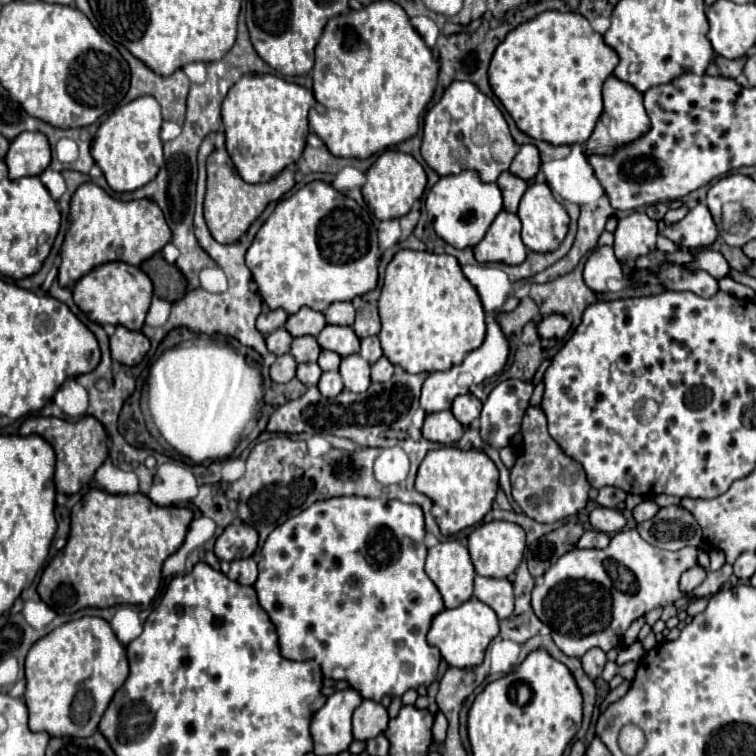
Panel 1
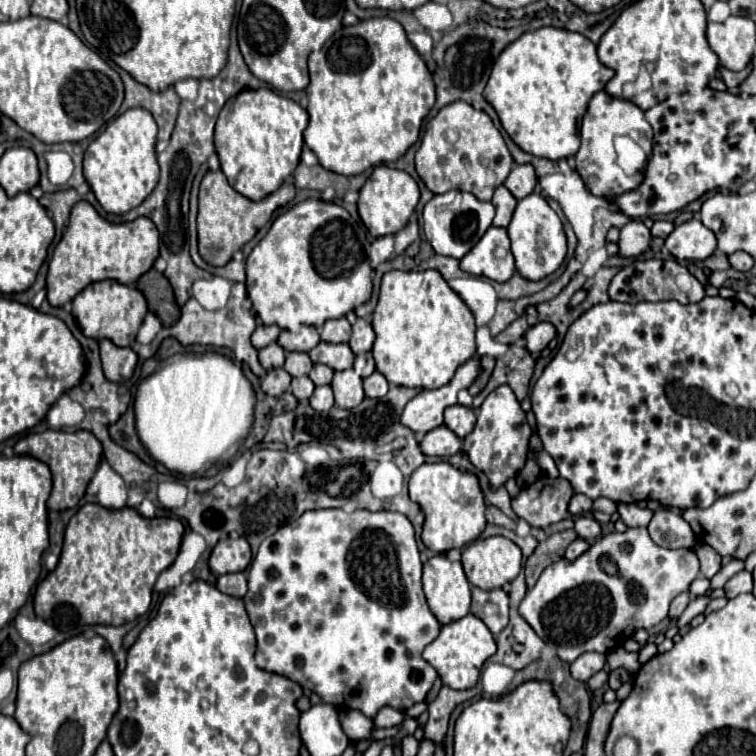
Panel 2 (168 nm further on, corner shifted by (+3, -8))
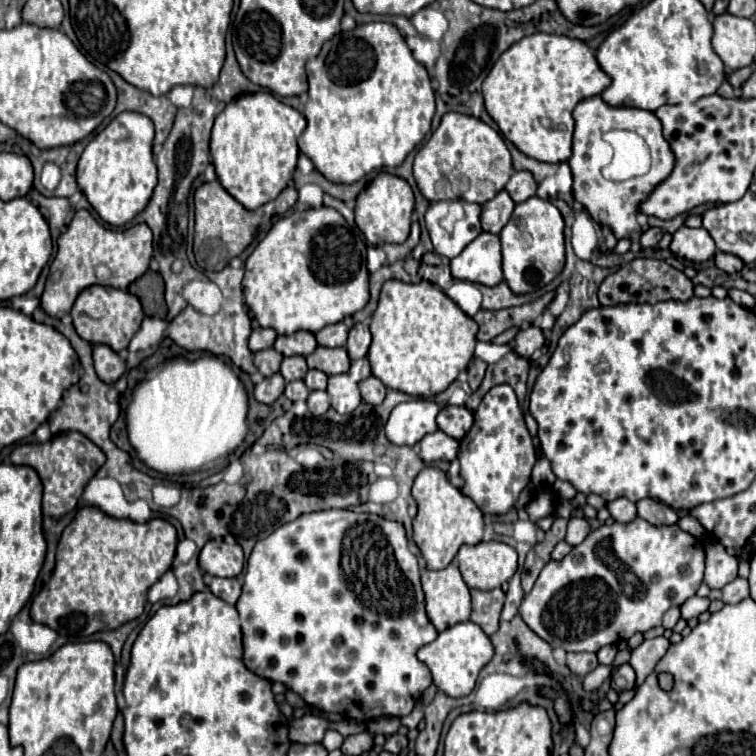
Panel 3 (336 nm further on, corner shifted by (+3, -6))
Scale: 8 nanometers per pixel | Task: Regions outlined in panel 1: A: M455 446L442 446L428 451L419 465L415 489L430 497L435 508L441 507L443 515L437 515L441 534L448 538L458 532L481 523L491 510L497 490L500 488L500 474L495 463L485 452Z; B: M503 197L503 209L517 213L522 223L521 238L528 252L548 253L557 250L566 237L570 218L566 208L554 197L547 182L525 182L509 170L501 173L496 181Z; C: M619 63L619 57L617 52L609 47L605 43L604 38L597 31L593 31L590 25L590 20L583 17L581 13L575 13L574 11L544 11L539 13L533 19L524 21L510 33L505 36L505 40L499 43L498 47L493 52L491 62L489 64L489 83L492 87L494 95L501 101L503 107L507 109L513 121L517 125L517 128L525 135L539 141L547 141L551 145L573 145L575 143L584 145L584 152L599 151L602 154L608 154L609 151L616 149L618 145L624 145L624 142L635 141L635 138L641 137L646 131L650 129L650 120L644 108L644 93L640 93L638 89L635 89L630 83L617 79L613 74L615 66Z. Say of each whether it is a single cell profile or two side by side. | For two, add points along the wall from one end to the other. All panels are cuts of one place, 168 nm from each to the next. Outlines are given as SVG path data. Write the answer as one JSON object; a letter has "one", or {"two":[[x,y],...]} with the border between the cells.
{"A":"one","B":{"two":[[529,183],[518,202],[516,212]]},"C":{"two":[[611,73],[601,87],[602,111],[584,145]]}}

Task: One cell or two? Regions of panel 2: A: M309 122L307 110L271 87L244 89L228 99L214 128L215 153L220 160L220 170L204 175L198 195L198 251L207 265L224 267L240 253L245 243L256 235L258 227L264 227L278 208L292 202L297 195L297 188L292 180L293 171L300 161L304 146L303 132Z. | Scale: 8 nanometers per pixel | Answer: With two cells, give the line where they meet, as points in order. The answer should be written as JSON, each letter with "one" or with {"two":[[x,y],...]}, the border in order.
{"A":{"two":[[221,169],[226,180],[238,192],[255,201],[274,192],[288,180]]}}

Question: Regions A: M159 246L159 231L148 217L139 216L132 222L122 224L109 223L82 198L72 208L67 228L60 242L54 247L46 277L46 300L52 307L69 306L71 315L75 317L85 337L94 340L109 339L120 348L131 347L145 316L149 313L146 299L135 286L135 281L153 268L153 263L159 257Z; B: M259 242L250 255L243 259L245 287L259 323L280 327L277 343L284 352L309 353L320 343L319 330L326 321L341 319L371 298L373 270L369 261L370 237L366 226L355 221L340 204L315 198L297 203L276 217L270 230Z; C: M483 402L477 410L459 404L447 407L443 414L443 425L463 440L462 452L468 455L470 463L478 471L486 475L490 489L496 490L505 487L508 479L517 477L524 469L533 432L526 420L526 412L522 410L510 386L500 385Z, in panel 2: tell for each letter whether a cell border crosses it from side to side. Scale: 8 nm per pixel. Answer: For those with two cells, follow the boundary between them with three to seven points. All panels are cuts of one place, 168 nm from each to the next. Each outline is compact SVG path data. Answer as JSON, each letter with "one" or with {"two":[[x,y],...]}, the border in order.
{"A":{"two":[[134,284],[124,284],[109,278],[97,280],[88,284],[69,305]]},"B":{"two":[[281,330],[292,329],[302,323],[314,326],[318,330]]},"C":{"two":[[476,410],[475,424],[464,440]]}}

